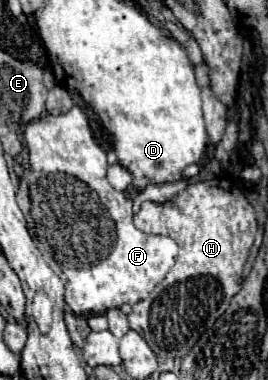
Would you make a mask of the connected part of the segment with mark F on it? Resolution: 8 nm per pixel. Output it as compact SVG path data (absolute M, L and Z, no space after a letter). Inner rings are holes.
M72 107L62 115L46 115L44 119L30 121L24 131L30 167L42 177L42 191L38 181L28 181L28 171L20 181L17 203L24 211L28 231L42 251L48 267L62 279L66 293L64 299L76 315L106 313L108 309L118 309L124 303L134 305L150 295L150 291L166 277L178 257L178 245L174 239L164 235L146 235L138 231L132 223L132 205L138 193L116 191L108 179L108 159L106 151L92 137L86 115L80 107Z

